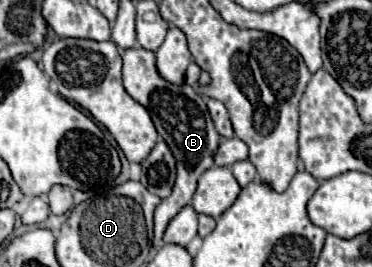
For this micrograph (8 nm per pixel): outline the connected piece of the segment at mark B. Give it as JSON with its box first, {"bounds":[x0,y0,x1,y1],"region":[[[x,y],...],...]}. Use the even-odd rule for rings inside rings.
{"bounds":[122,48,220,244],"region":[[[144,48],[122,50],[122,80],[126,92],[148,110],[158,134],[164,138],[164,142],[176,158],[176,182],[172,194],[164,198],[154,212],[153,243],[158,244],[162,240],[168,220],[172,220],[172,216],[176,216],[176,212],[180,212],[180,208],[184,208],[192,200],[198,178],[214,164],[212,156],[220,144],[220,134],[216,132],[212,118],[208,116],[206,100],[202,96],[196,96],[196,90],[192,86],[168,84],[156,72],[154,52]]]}

